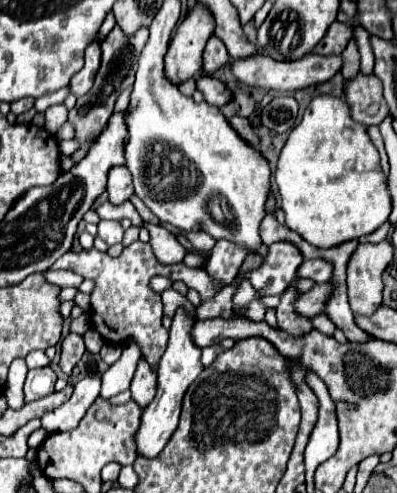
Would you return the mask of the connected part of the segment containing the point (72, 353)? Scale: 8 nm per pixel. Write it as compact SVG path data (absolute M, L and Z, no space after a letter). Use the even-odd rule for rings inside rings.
M68 333L62 339L62 353L60 353L59 367L68 376L71 375L74 365L84 355L84 341L76 333Z

